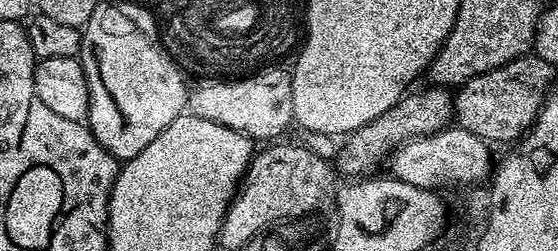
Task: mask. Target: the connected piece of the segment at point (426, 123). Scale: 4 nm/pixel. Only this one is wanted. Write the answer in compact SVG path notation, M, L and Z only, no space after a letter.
M435 86L430 90L432 92L408 91L392 108L385 110L385 114L373 118L373 122L369 122L358 128L356 132L350 133L340 143L344 143L339 148L339 168L347 175L344 177L366 177L368 174L374 173L371 171L382 160L384 163L385 153L392 146L406 142L416 136L430 136L431 133L438 132L440 128L448 127L452 123L455 115L455 102L452 93L443 86Z

